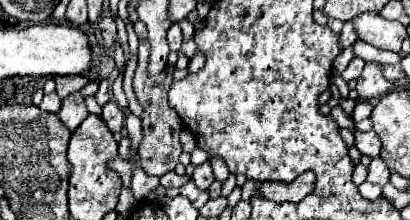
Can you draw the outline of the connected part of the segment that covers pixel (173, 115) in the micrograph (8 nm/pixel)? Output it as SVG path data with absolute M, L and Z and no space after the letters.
M142 21L134 23L136 35L140 39L140 49L142 49L142 57L138 57L138 69L134 75L134 93L138 103L142 105L144 113L142 113L142 141L140 141L140 157L142 157L142 169L148 175L156 175L162 177L164 173L172 171L178 163L178 157L182 153L182 145L180 145L180 131L182 131L182 123L178 113L168 105L168 87L172 83L172 75L170 73L160 73L160 75L148 75L148 53L150 53L150 45L148 45L148 31L144 27Z

